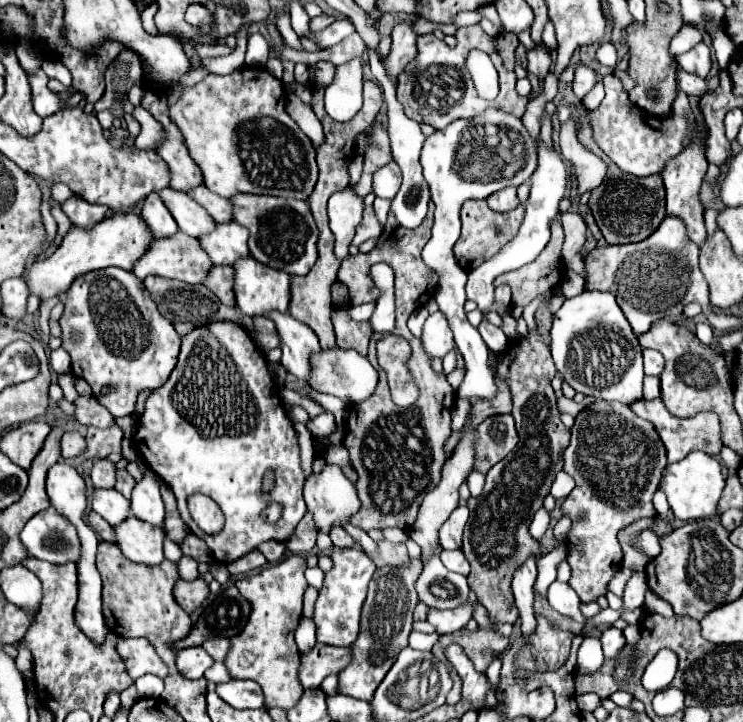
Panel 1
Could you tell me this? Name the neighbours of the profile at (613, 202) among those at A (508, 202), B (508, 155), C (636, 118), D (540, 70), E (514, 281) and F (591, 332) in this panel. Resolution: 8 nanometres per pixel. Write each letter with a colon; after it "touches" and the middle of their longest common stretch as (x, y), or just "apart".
A: apart
B: apart
C: touches (610, 158)
D: apart
E: apart
F: apart

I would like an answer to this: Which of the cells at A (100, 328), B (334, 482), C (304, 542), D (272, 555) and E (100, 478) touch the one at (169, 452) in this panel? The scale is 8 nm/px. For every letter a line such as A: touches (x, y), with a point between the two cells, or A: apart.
A: touches (173, 369)
B: touches (303, 494)
C: touches (295, 527)
D: touches (270, 540)
E: apart

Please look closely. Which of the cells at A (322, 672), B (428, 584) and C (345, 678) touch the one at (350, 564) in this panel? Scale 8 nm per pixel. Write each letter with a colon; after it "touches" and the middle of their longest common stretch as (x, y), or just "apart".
A: touches (332, 645)
B: apart
C: touches (362, 606)

